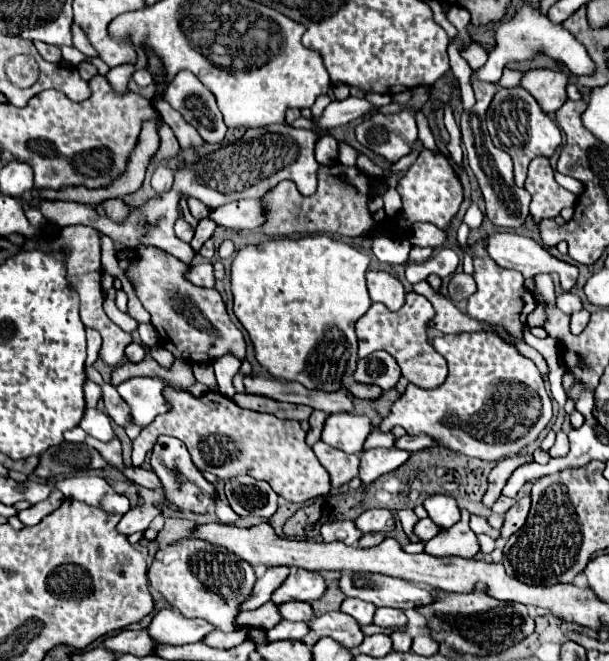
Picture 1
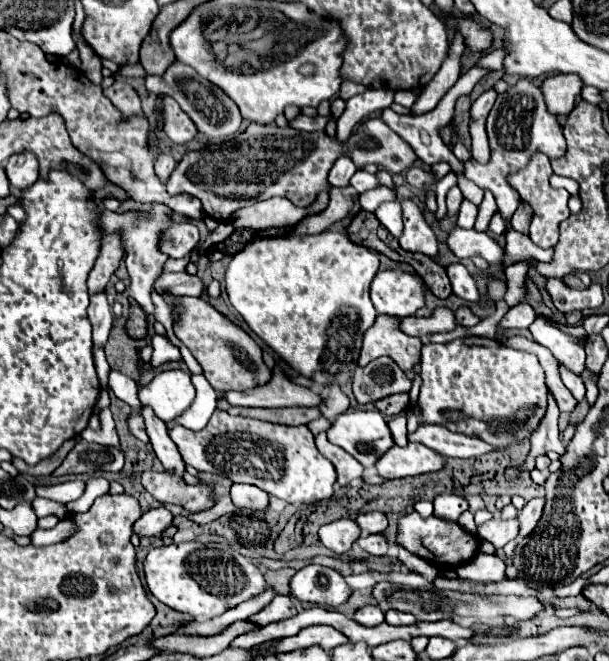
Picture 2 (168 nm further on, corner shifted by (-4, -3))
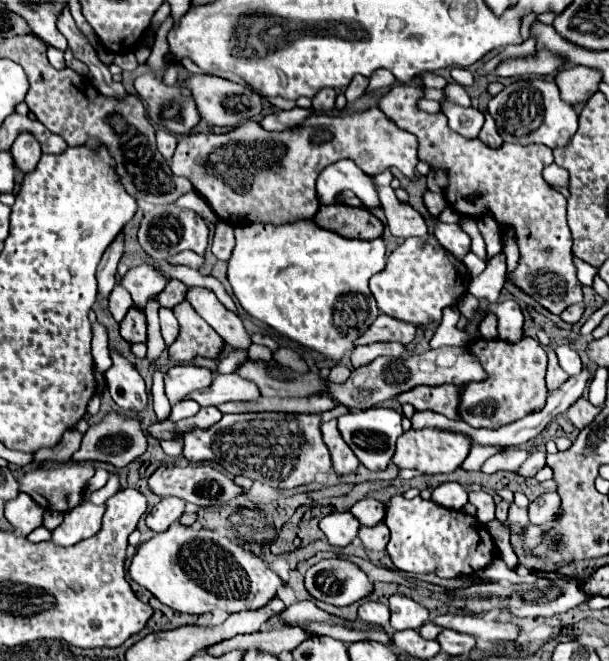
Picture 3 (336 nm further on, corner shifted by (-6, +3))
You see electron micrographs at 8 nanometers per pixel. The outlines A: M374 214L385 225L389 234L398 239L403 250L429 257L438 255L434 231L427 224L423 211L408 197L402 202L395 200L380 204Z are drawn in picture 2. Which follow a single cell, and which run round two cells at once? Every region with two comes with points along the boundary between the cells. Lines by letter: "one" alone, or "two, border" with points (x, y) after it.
A: two, border (400, 202), (403, 227), (399, 239)

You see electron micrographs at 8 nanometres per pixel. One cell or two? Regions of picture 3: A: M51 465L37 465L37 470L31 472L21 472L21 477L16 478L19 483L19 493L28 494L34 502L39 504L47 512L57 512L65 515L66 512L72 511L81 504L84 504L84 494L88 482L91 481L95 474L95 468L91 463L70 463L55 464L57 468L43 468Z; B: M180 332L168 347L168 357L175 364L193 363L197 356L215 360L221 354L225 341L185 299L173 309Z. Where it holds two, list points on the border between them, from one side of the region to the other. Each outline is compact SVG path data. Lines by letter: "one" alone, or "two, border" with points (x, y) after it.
A: one
B: one

